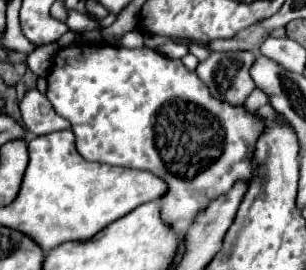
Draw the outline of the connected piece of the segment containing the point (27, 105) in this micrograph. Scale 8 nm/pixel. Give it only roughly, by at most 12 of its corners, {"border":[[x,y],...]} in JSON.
{"border":[[31,89],[19,103],[33,135],[71,129],[47,97]]}

